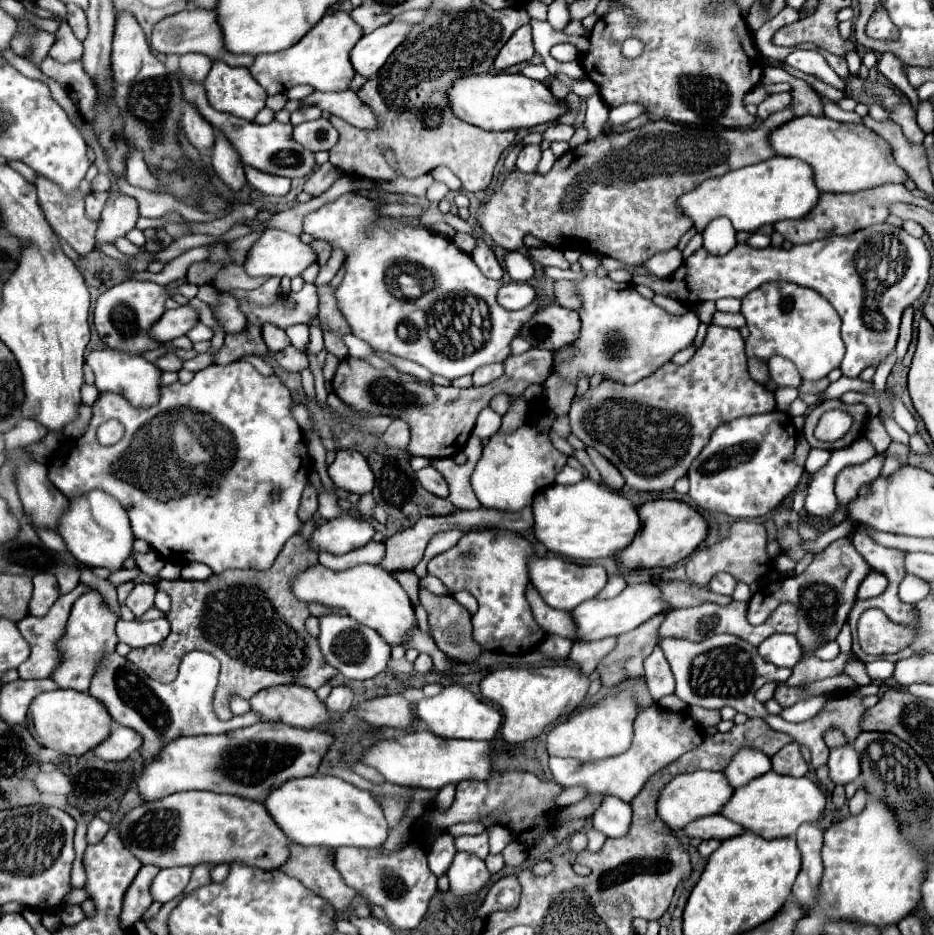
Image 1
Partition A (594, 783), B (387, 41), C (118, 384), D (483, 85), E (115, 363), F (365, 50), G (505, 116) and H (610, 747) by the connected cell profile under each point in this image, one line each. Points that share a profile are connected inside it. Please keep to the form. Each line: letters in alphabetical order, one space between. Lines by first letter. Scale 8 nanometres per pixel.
A
B F
C E
D G
H

